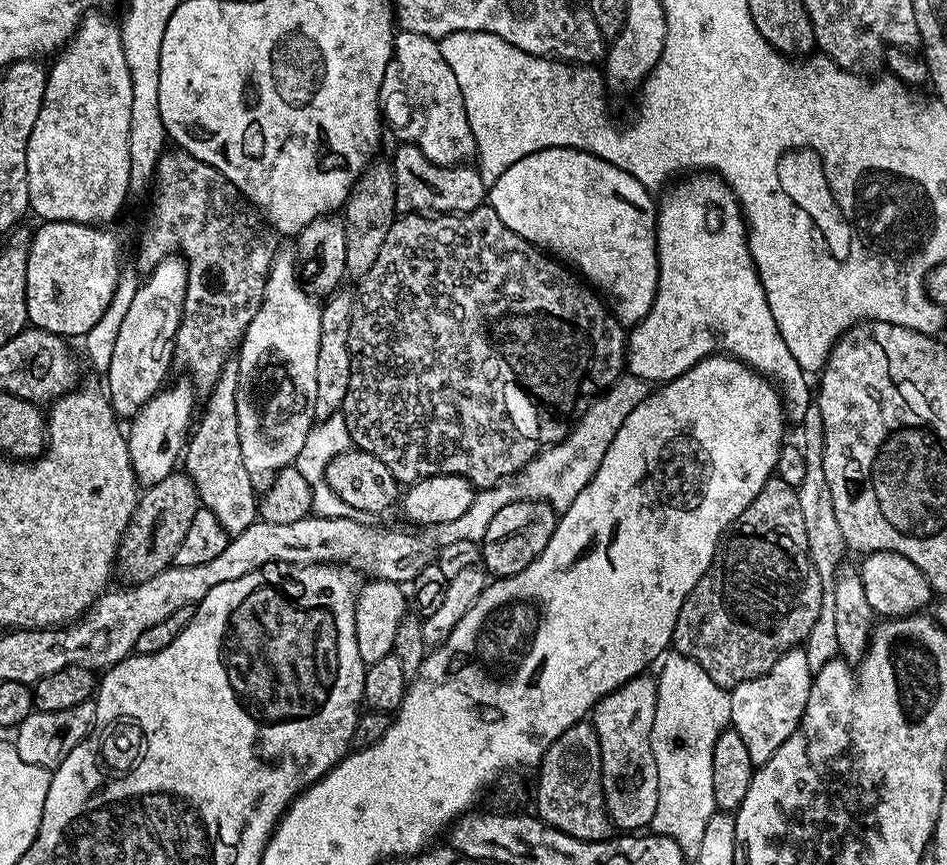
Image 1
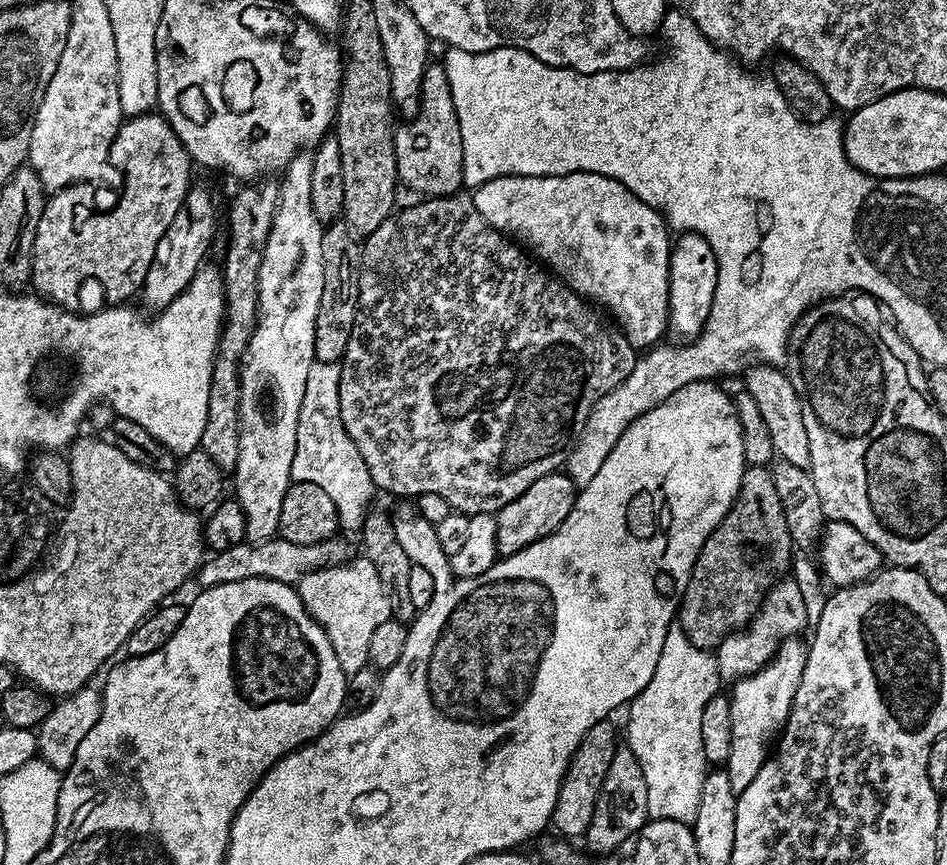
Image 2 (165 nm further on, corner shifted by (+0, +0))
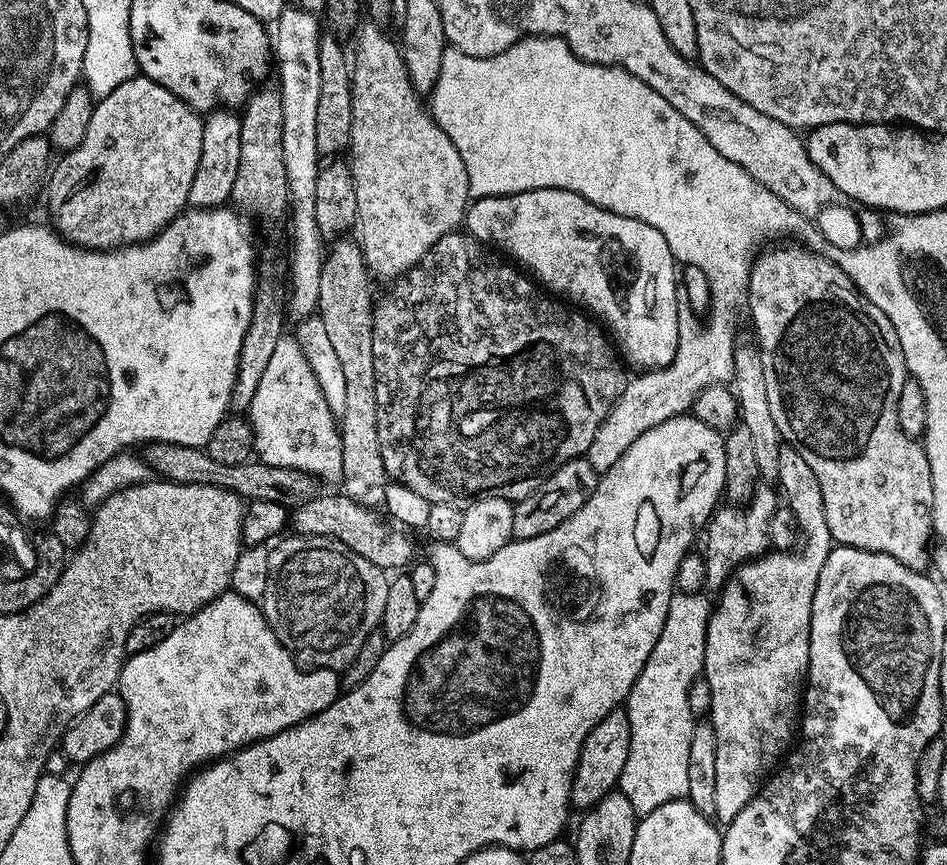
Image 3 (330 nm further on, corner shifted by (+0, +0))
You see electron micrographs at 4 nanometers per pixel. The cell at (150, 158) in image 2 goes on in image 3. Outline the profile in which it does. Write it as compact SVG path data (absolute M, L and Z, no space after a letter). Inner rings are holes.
M137 74L131 80L122 82L122 86L115 88L110 94L99 97L95 101L90 114L90 126L86 126L86 134L82 134L82 142L78 142L76 148L63 153L55 161L50 175L46 180L46 192L48 188L48 212L52 215L51 227L55 228L64 239L77 248L94 248L107 250L109 248L123 248L125 244L142 244L146 240L159 234L172 219L189 207L188 195L190 194L190 182L194 182L194 170L198 170L198 162L202 154L202 130L204 122L201 113L194 109L182 98L178 98L166 86L154 82L149 76Z

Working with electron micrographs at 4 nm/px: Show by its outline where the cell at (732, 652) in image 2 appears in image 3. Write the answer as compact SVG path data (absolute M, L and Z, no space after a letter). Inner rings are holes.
M772 486L757 487L756 493L753 494L751 500L743 506L725 506L717 507L712 513L711 520L706 525L706 536L708 532L708 549L702 554L702 561L705 566L704 588L710 590L719 590L724 587L724 581L745 563L749 558L759 558L769 551L769 536L772 533L772 519L776 516L778 500L776 500L777 489Z

